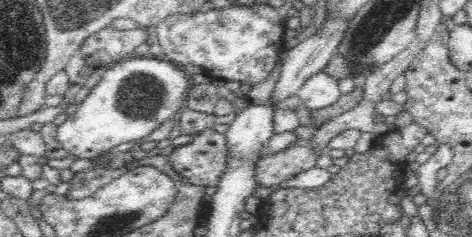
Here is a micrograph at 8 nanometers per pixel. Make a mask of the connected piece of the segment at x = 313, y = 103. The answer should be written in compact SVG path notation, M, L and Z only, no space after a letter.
M324 71L311 76L303 86L295 92L303 106L311 112L331 106L341 95L338 81Z

